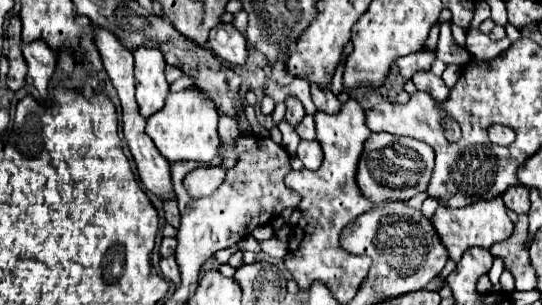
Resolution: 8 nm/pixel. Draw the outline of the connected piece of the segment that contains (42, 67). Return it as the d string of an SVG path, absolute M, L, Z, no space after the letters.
M31 42L31 44L23 44L23 56L29 66L29 76L35 88L39 90L41 98L45 100L49 94L47 88L49 88L51 76L55 72L57 54L49 46L45 46L45 42Z

